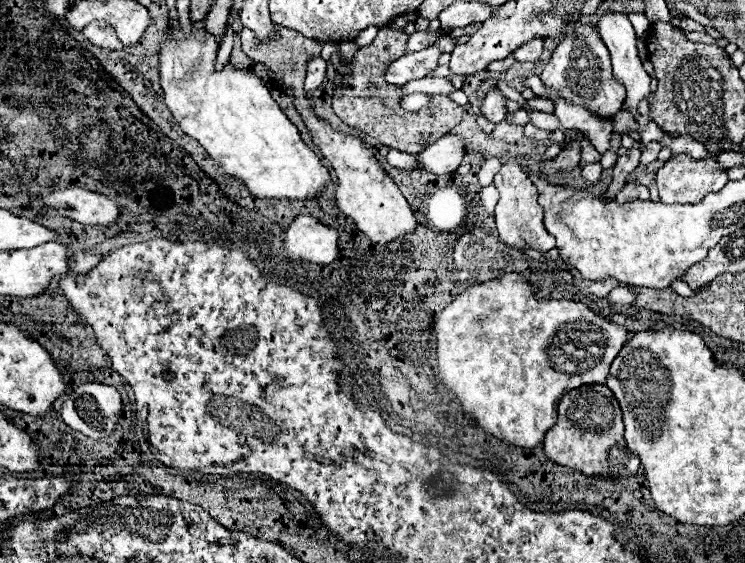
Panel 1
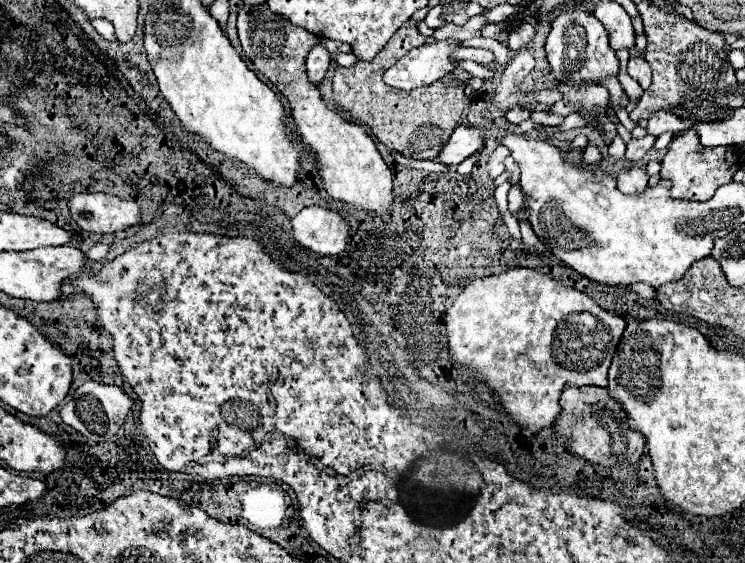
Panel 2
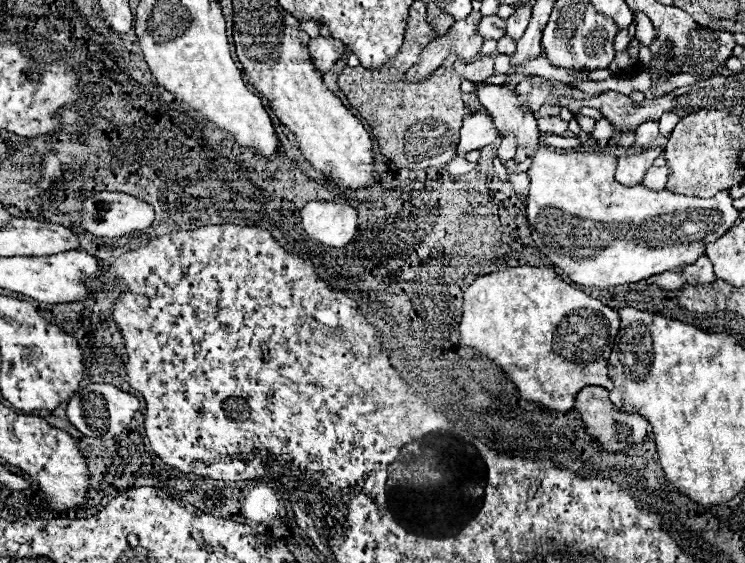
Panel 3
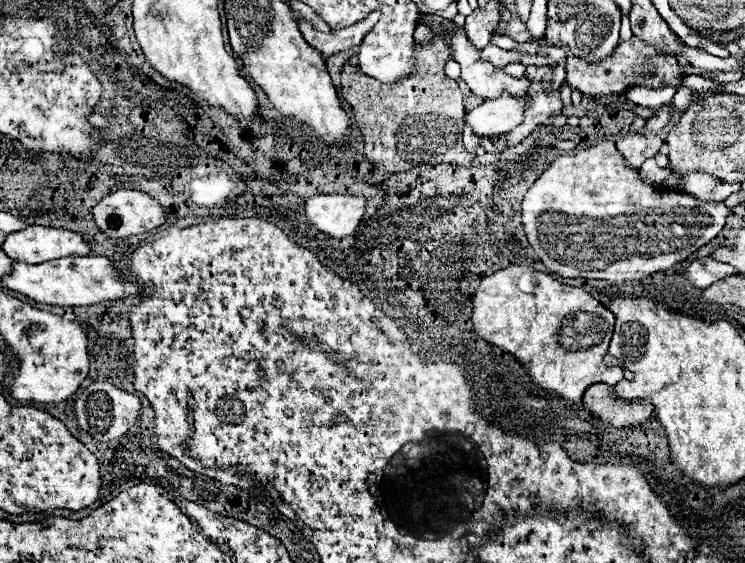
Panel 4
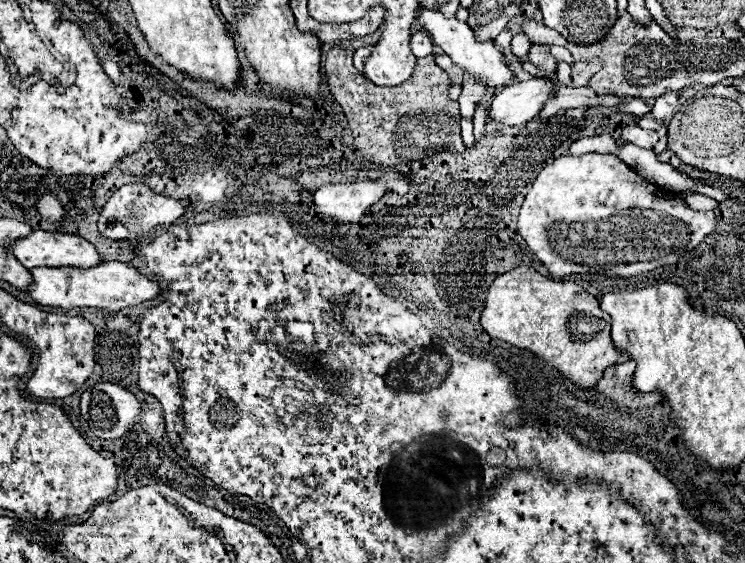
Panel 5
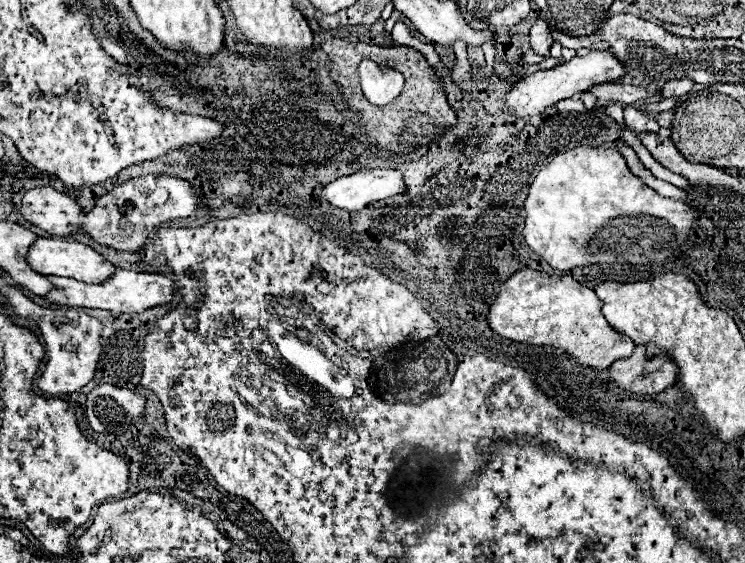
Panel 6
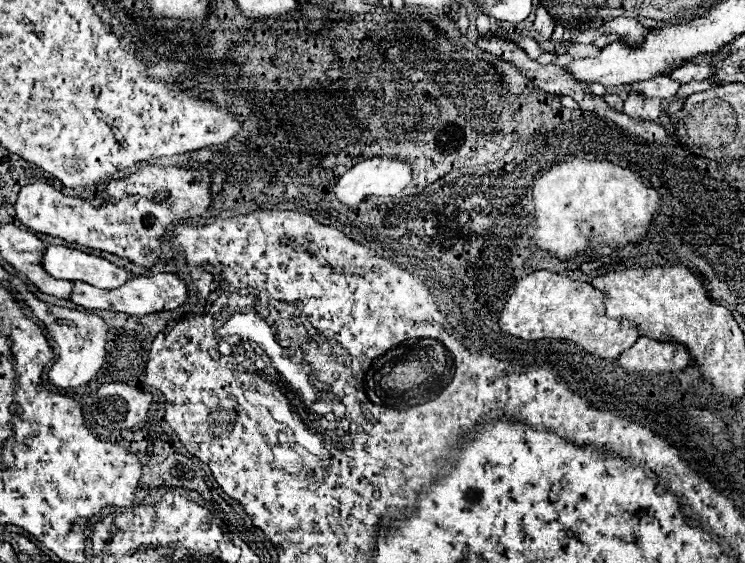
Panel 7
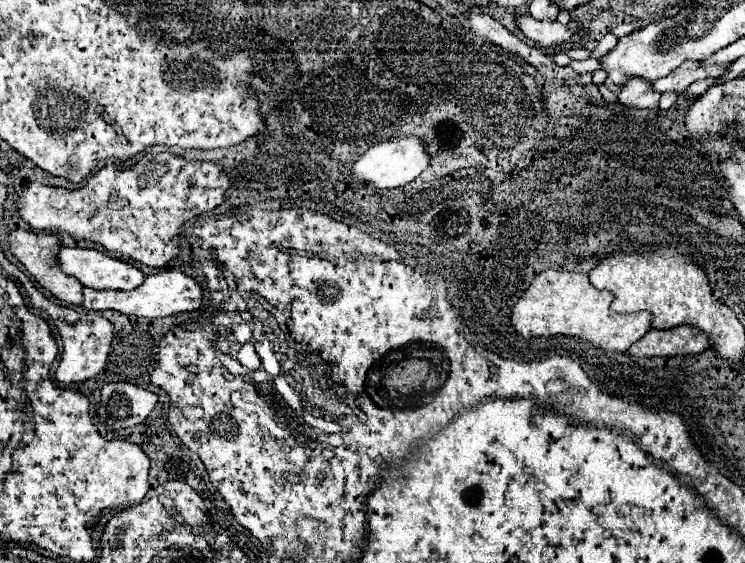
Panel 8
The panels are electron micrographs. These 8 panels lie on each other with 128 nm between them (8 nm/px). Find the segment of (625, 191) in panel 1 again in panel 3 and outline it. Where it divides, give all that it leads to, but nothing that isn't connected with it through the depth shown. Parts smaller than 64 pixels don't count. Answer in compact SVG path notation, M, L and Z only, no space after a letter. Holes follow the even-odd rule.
M650 148L642 152L634 152L630 156L618 158L618 170L616 170L616 180L624 186L634 186L642 184L646 170L652 166L652 162L662 154L660 148Z

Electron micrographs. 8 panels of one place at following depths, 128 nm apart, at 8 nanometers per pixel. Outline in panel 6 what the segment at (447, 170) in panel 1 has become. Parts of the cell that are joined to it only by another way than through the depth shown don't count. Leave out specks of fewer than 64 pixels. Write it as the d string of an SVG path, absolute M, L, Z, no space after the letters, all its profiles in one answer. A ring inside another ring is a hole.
M590 52L584 58L574 56L570 62L556 66L552 70L540 70L540 72L532 72L528 76L524 76L508 94L504 100L504 108L510 110L514 116L518 118L526 118L526 116L536 116L542 114L546 108L554 106L560 100L572 98L572 94L584 92L594 84L606 84L606 82L614 82L618 78L624 76L624 68L620 66L620 62L610 54L610 52Z

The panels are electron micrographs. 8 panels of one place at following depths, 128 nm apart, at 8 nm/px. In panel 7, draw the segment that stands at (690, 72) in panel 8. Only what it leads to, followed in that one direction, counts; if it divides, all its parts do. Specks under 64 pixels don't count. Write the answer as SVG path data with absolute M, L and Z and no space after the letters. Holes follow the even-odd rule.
M660 76L660 78L652 78L652 82L638 82L638 84L632 84L632 86L624 86L624 92L630 94L630 92L636 92L640 96L648 96L648 98L662 98L662 100L668 100L672 98L676 92L678 92L680 84L668 76Z

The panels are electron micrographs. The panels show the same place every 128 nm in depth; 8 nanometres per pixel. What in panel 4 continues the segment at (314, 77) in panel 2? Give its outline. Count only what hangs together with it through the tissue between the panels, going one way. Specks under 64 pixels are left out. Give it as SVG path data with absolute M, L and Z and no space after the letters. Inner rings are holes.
M376 10L366 20L358 22L354 26L348 26L344 30L332 30L332 32L326 32L326 34L318 32L308 20L302 18L300 20L300 32L304 34L304 38L306 38L306 42L310 46L314 46L324 58L328 58L328 56L334 56L334 54L338 54L342 50L358 46L360 40L364 38L364 34L368 34L374 28L378 18L380 18L380 12Z

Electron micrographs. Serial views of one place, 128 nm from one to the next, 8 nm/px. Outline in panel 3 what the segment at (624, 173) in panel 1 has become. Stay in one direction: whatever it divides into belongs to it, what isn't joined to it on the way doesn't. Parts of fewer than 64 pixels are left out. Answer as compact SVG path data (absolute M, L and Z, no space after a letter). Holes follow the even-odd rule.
M644 122L636 130L636 142L632 144L632 148L636 150L650 148L656 138L658 138L658 122Z

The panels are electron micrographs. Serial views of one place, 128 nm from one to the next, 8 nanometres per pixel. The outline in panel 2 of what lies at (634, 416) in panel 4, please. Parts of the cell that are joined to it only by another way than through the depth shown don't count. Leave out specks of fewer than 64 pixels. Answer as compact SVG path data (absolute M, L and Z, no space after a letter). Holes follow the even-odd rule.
M582 386L582 388L566 388L560 396L562 412L554 422L554 434L560 438L568 438L570 454L584 458L592 466L606 468L626 468L640 460L644 452L644 436L628 428L628 420L624 410L616 400L608 396L606 388L598 386Z

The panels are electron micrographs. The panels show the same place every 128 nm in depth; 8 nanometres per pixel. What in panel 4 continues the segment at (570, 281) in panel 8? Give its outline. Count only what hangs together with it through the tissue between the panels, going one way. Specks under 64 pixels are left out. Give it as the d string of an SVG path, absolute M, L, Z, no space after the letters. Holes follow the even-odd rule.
M508 266L504 270L494 272L492 276L486 276L472 296L470 320L474 332L482 340L512 354L524 366L532 384L542 390L550 390L566 398L568 402L580 402L586 388L596 382L614 386L622 380L622 374L610 372L602 364L602 356L608 350L610 336L614 330L614 314L598 300L594 300L588 292L574 286L566 286L554 280L550 274L532 270L528 266Z

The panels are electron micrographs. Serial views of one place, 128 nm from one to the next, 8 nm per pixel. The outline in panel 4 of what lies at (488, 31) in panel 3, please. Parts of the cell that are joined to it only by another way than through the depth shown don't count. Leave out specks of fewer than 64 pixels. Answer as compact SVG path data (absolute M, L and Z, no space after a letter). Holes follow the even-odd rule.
M512 16L512 20L506 24L506 28L504 28L502 34L510 36L516 42L530 42L530 34L526 30L526 24L520 22L516 16Z

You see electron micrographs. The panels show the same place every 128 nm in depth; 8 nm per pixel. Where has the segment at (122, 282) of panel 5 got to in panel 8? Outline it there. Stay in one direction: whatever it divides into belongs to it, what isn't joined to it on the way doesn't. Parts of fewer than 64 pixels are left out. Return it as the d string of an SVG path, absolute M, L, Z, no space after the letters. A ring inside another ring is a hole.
M164 270L158 274L148 276L138 288L134 290L94 290L84 288L84 302L82 306L88 310L116 310L128 316L142 316L142 318L164 318L174 316L180 312L194 312L202 306L202 288L200 284L178 270Z

